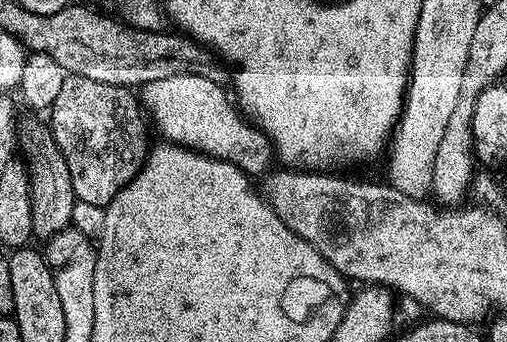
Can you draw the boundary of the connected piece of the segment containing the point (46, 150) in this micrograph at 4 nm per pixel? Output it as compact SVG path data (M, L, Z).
M32 118L19 125L18 148L26 161L28 181L32 191L30 206L30 222L33 237L40 242L47 242L58 234L58 230L69 227L73 223L72 215L78 209L78 201L74 194L74 186L70 186L70 170L66 170L66 158L58 150L52 137L52 129L43 119Z

